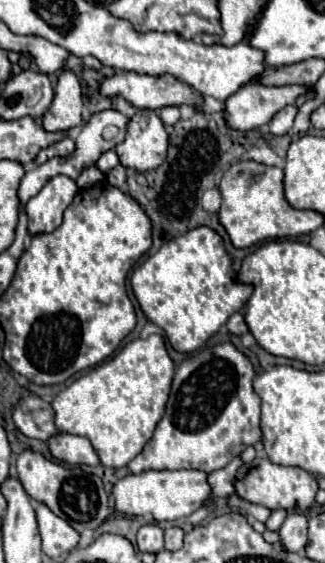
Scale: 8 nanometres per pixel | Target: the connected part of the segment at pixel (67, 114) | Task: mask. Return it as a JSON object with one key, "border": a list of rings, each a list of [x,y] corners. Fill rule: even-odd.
{"border":[[[65,69],[59,75],[59,81],[55,85],[55,97],[49,109],[43,115],[43,129],[45,131],[65,131],[73,129],[83,123],[83,93],[79,77]]]}

